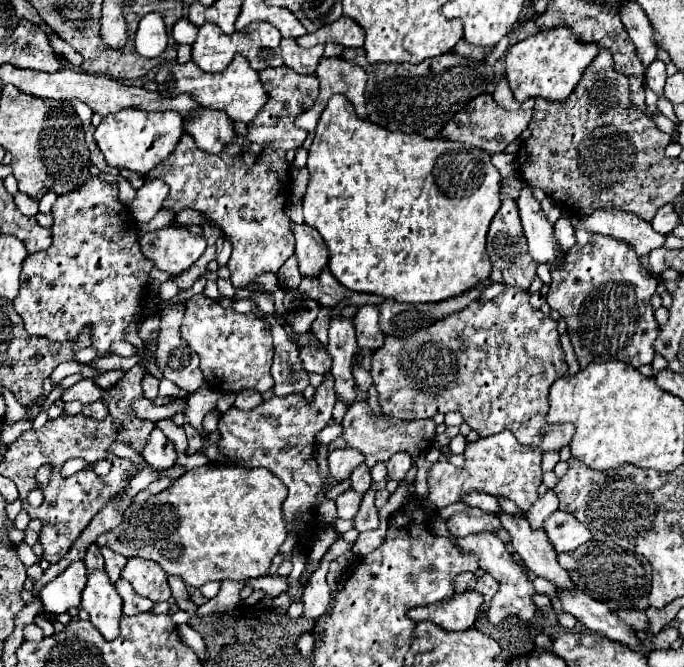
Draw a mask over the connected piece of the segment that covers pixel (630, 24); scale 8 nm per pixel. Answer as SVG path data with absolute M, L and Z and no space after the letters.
M626 2L620 8L620 18L622 18L622 24L626 26L626 30L636 46L642 66L648 68L656 60L656 44L652 38L652 26L648 24L650 20L648 20L646 12L640 8L638 2Z

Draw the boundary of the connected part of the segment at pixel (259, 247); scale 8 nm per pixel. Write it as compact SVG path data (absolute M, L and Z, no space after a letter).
M288 66L264 68L264 70L260 70L260 80L262 80L262 84L264 84L264 90L268 92L268 102L266 102L264 108L258 112L258 116L248 124L248 136L244 136L244 138L238 136L238 138L236 138L232 144L228 144L220 154L208 154L208 152L204 152L204 150L200 150L200 148L196 146L196 142L194 142L194 138L192 138L190 134L184 134L184 136L180 138L180 142L176 144L174 152L172 152L162 164L158 164L158 168L154 168L154 172L150 172L150 176L144 176L146 180L150 180L150 178L162 178L162 180L170 186L170 194L168 194L168 198L164 200L164 208L170 208L172 212L180 212L180 210L184 210L184 208L200 210L208 220L212 220L216 226L220 226L220 230L230 238L230 242L232 242L232 256L230 256L230 260L228 260L228 268L230 268L230 274L232 274L230 280L232 280L232 284L234 284L236 288L248 286L250 280L254 280L254 278L256 278L258 274L262 274L262 272L278 272L280 266L294 254L294 236L292 236L292 232L290 232L290 218L288 218L286 212L284 212L286 202L288 202L288 198L290 198L290 184L292 184L292 182L290 182L290 174L288 174L288 162L286 162L284 156L286 156L288 150L300 146L300 144L306 140L308 132L302 130L302 128L298 128L298 126L294 124L294 118L296 118L300 112L308 110L308 108L314 104L316 96L318 96L318 78L316 78L316 76L302 76L302 74L294 72L294 70L290 70Z

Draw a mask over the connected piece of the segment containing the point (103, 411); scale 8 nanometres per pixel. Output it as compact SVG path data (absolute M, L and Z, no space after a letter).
M96 400L94 404L86 404L82 408L82 414L92 420L104 420L108 416L108 406L102 400Z

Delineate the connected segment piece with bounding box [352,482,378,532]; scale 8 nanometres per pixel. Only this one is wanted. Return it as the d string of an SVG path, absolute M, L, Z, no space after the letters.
M372 482L372 486L368 488L368 492L362 498L362 504L358 508L358 514L352 520L354 522L354 528L358 532L378 528L378 512L376 512L376 506L374 506L374 492L376 492L376 486Z

